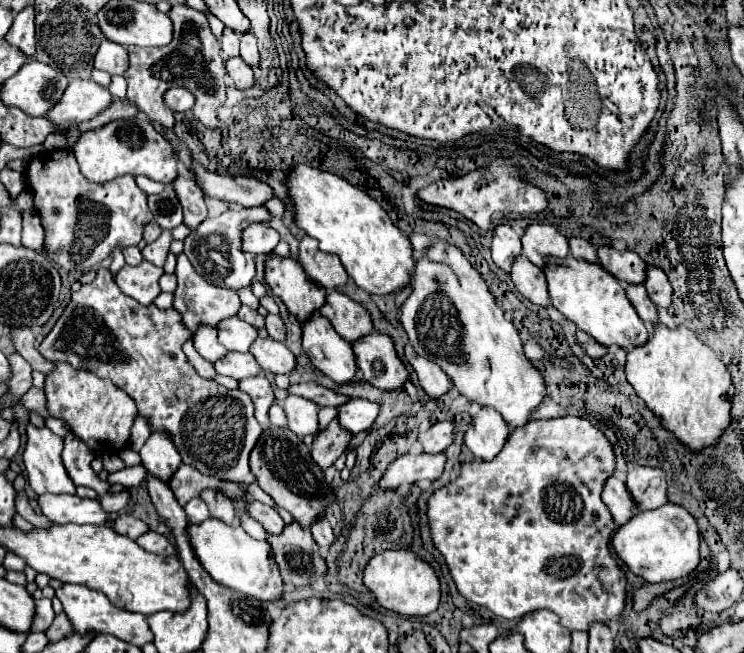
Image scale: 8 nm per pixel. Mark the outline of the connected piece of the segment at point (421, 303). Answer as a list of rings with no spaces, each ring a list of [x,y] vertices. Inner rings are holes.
[[[436,240],[418,258],[412,294],[400,308],[400,324],[412,348],[436,362],[462,396],[480,408],[500,412],[512,430],[528,424],[532,412],[544,400],[546,384],[542,372],[524,356],[516,326],[506,320],[484,278],[456,244]]]

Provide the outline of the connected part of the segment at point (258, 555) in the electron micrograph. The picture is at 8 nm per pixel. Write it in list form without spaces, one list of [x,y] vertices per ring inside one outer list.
[[[208,518],[206,522],[188,526],[190,544],[204,566],[204,570],[226,588],[236,592],[244,592],[262,602],[276,602],[284,596],[284,584],[280,576],[280,568],[272,556],[272,548],[264,540],[254,540],[242,526],[230,526],[218,522],[216,518]]]

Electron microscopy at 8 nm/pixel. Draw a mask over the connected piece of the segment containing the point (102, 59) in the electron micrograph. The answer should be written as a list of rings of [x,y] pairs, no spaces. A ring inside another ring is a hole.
[[[102,40],[98,54],[94,58],[94,68],[108,74],[124,74],[128,70],[128,50],[110,40]]]

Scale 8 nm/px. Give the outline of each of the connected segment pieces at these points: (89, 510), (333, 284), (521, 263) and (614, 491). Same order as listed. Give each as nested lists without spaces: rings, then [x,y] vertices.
[[[42,494],[38,498],[42,514],[54,524],[108,524],[110,514],[98,500],[70,496],[70,494]]]
[[[304,236],[298,246],[298,262],[302,264],[306,276],[322,284],[322,288],[332,290],[332,288],[342,288],[348,282],[348,274],[344,266],[340,264],[336,254],[322,252],[312,236]]]
[[[524,254],[516,256],[516,260],[512,262],[510,278],[512,278],[514,286],[518,288],[518,292],[522,296],[526,296],[530,302],[534,302],[538,306],[550,306],[544,272],[540,268],[536,268],[536,264],[532,264]]]
[[[616,474],[612,478],[608,478],[608,482],[604,484],[602,500],[608,506],[608,510],[612,512],[616,526],[626,524],[638,512],[636,508],[632,508],[632,496],[628,496],[628,488],[624,488],[624,480]]]

